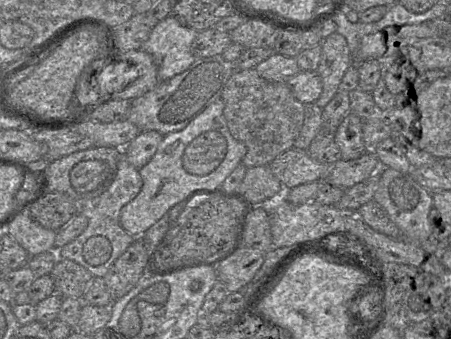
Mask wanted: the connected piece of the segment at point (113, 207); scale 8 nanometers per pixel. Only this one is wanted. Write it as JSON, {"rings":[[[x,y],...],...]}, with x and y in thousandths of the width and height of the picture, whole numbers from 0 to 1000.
{"rings":[[[271,442],[255,519],[222,575],[171,593],[171,628],[182,628],[195,649],[188,678],[164,708],[124,740],[135,764],[151,764],[182,785],[202,817],[228,820],[253,770],[295,717],[299,699],[284,690],[266,661],[266,622],[310,563],[315,528],[308,499],[297,493],[277,463]]]}

